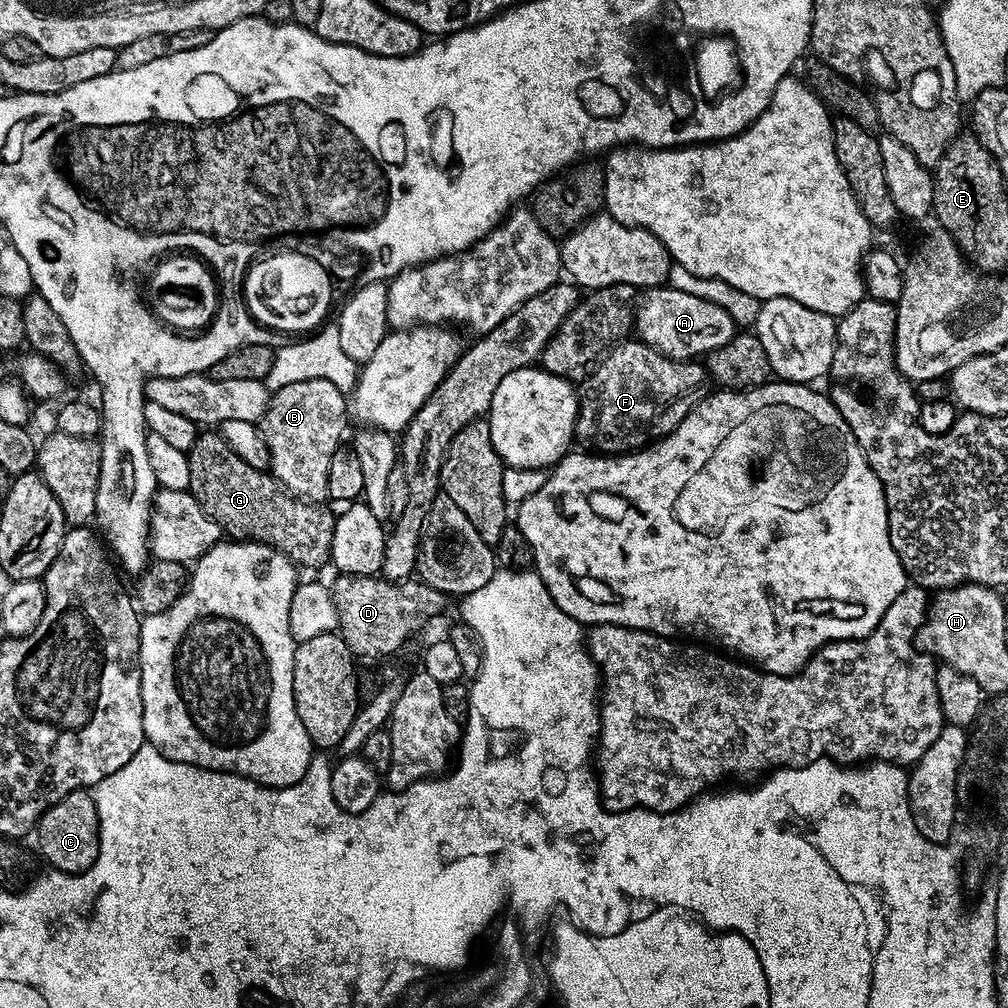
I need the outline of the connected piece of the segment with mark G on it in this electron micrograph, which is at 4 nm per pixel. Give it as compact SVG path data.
M204 430L197 435L194 446L188 452L190 462L190 486L191 492L198 506L208 517L213 520L225 537L236 542L251 542L253 544L265 544L282 555L287 556L293 564L304 568L320 568L327 565L332 559L332 539L334 538L334 526L336 516L330 509L324 508L323 503L311 500L301 500L299 496L285 492L280 483L265 469L250 466L250 462L242 462L234 450L216 430Z

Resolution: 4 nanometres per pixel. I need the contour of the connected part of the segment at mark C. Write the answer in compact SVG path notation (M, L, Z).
M91 791L66 794L40 816L34 829L36 848L42 859L57 872L85 872L100 853L100 819L96 798Z

